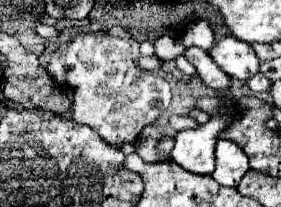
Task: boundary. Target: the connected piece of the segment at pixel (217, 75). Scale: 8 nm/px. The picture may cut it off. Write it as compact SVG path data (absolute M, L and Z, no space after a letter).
M189 47L189 49L185 51L185 57L189 59L189 63L195 65L197 77L199 77L209 89L227 91L227 87L229 87L227 81L231 81L231 79L229 79L229 75L227 75L225 71L221 71L221 69L217 67L217 63L213 63L213 59L211 59L211 55L209 55L207 51L203 51L203 49L199 49L199 47Z

